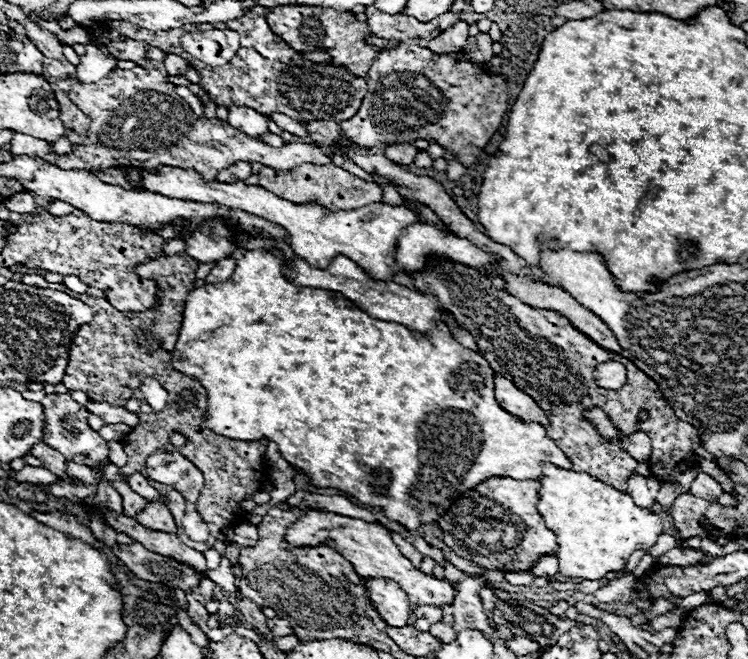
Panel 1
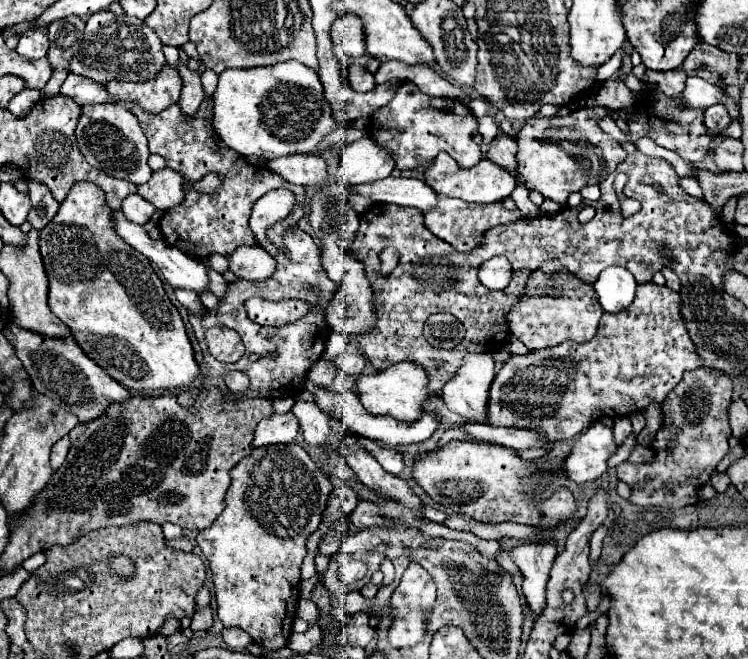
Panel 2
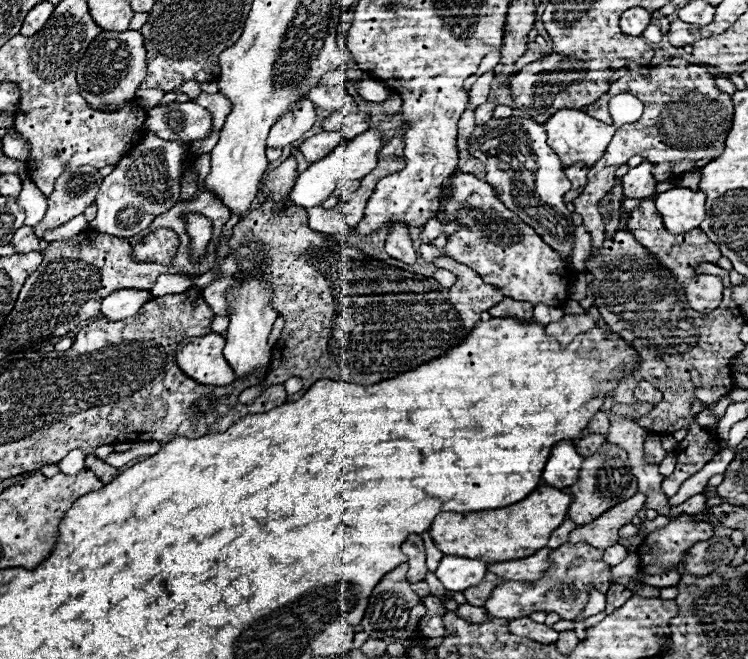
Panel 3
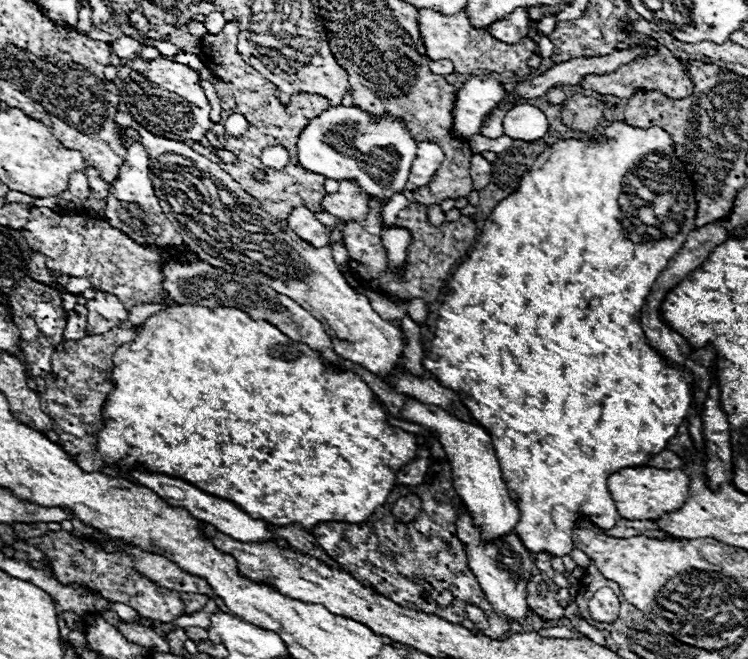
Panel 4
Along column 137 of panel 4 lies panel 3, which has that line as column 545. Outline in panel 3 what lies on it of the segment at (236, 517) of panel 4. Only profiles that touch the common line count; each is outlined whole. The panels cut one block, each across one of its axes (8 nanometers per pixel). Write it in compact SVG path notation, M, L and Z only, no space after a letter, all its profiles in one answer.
M574 440L558 442L550 452L550 460L544 468L542 478L548 486L554 486L554 488L572 486L578 480L582 462L584 462L584 458L580 458L580 454L576 454Z

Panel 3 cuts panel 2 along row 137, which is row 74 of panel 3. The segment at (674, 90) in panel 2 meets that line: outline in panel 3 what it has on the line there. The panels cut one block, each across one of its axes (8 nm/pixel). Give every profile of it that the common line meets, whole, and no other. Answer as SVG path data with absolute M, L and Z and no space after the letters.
M682 58L664 60L664 64L650 66L648 76L642 76L640 72L630 72L618 78L610 84L610 90L602 94L602 98L586 106L586 112L606 124L612 124L608 102L612 96L624 92L634 94L644 102L644 114L638 122L616 128L616 134L612 136L604 156L590 168L584 192L574 200L574 210L584 218L584 226L592 236L590 256L596 256L604 242L604 220L600 216L598 202L614 186L614 172L620 164L626 164L630 156L640 154L642 158L656 162L654 178L658 182L674 180L676 176L694 168L702 168L710 160L718 158L724 150L724 140L732 128L732 96L718 90L712 76L702 66L688 64Z

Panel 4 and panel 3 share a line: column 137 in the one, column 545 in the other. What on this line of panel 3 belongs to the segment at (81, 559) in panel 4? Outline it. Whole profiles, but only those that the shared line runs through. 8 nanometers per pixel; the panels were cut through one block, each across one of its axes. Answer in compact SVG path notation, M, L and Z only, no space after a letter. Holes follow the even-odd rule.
M566 542L560 548L552 550L550 568L544 572L544 576L540 580L536 580L534 584L530 584L530 582L502 582L492 590L484 608L490 616L506 618L506 620L524 618L524 616L530 616L532 612L538 612L538 610L558 612L562 620L574 620L584 610L592 586L596 590L608 590L608 584L610 584L608 576L610 576L610 566L602 560L602 550L592 548L586 542L578 542L578 544ZM576 558L584 558L584 562L580 566L572 566L572 562Z

